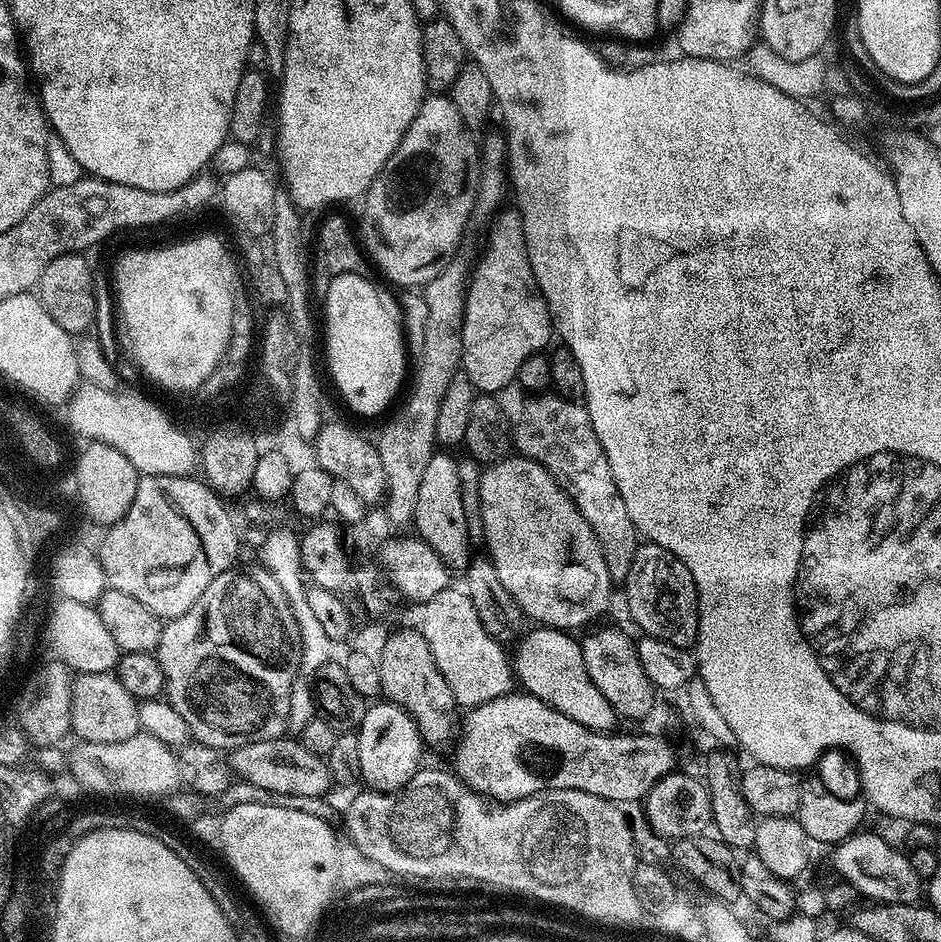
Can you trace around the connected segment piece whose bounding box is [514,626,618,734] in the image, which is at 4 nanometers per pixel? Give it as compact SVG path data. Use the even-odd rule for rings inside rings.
M536 626L533 629L528 637L525 635L519 641L521 644L516 656L514 652L514 676L519 683L520 680L524 683L523 691L529 696L537 696L554 710L566 714L566 718L574 718L574 722L592 732L611 733L615 729L612 727L618 723L618 717L614 706L606 702L602 690L586 670L581 641L558 628Z

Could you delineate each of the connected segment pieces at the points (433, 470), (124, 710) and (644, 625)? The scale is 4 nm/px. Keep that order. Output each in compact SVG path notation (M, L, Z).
M437 451L426 465L422 482L418 486L418 498L414 513L415 531L434 550L442 563L457 572L467 567L470 559L470 545L467 538L465 513L461 505L461 487L458 480L457 457L447 456L447 451Z
M111 671L77 675L72 682L71 731L77 732L79 739L87 740L90 744L126 742L126 738L134 738L140 731L137 703L136 697L128 693L126 686L122 686Z
M641 543L636 549L628 577L622 582L624 596L628 599L628 612L645 636L670 642L679 648L691 649L698 634L698 594L690 570L662 546Z

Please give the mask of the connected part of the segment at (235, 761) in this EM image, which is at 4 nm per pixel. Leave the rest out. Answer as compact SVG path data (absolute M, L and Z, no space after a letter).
M281 738L279 740L263 740L250 742L241 748L231 749L230 768L241 776L245 785L262 790L274 790L279 794L302 794L323 796L330 788L327 763L321 757L310 754L299 739Z

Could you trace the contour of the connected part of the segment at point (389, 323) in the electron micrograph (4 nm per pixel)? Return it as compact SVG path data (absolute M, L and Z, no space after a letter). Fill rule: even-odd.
M342 274L332 276L329 281L328 293L324 296L324 328L328 331L328 368L332 371L332 380L336 383L341 398L348 403L350 411L357 412L360 416L376 416L391 406L392 399L404 380L406 341L401 325L395 315L392 317L388 313L387 306L380 301L368 276Z

